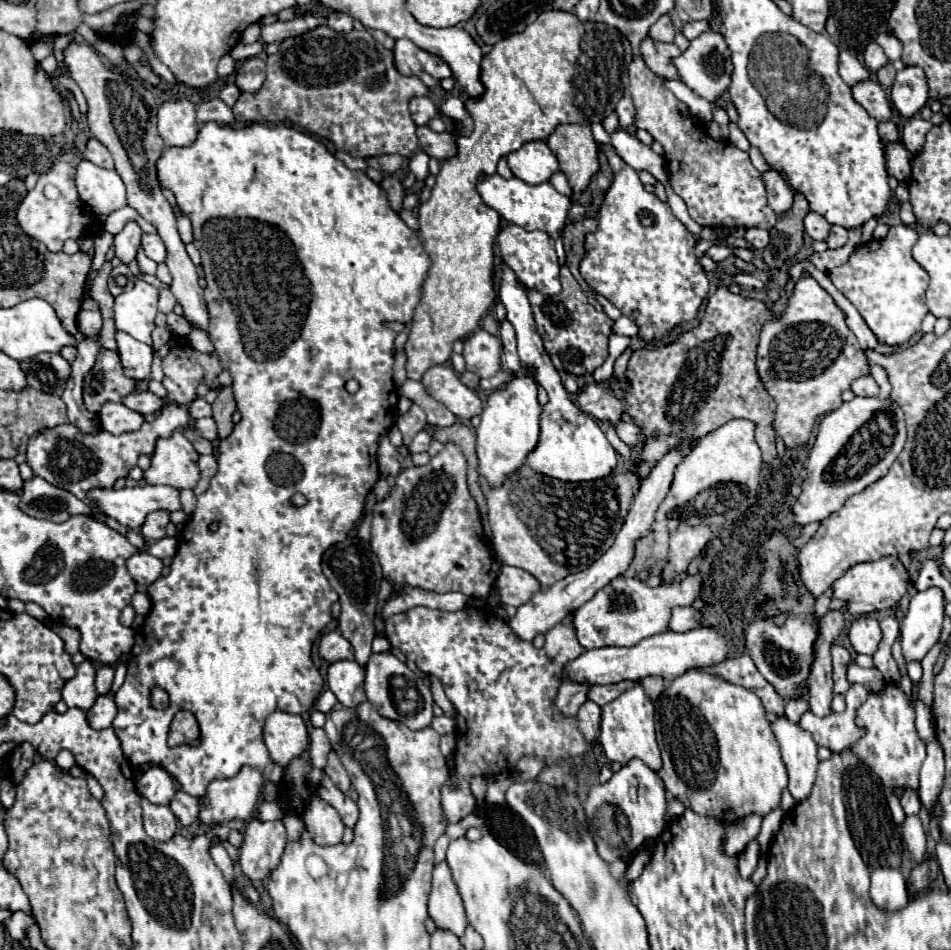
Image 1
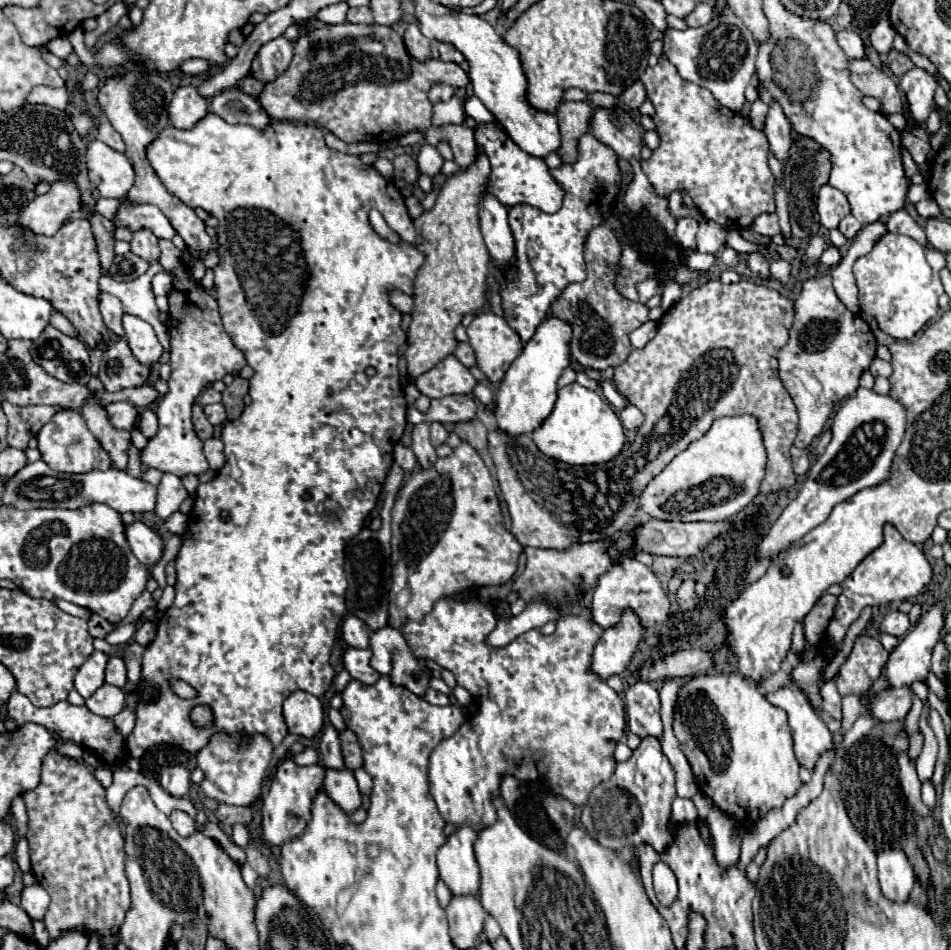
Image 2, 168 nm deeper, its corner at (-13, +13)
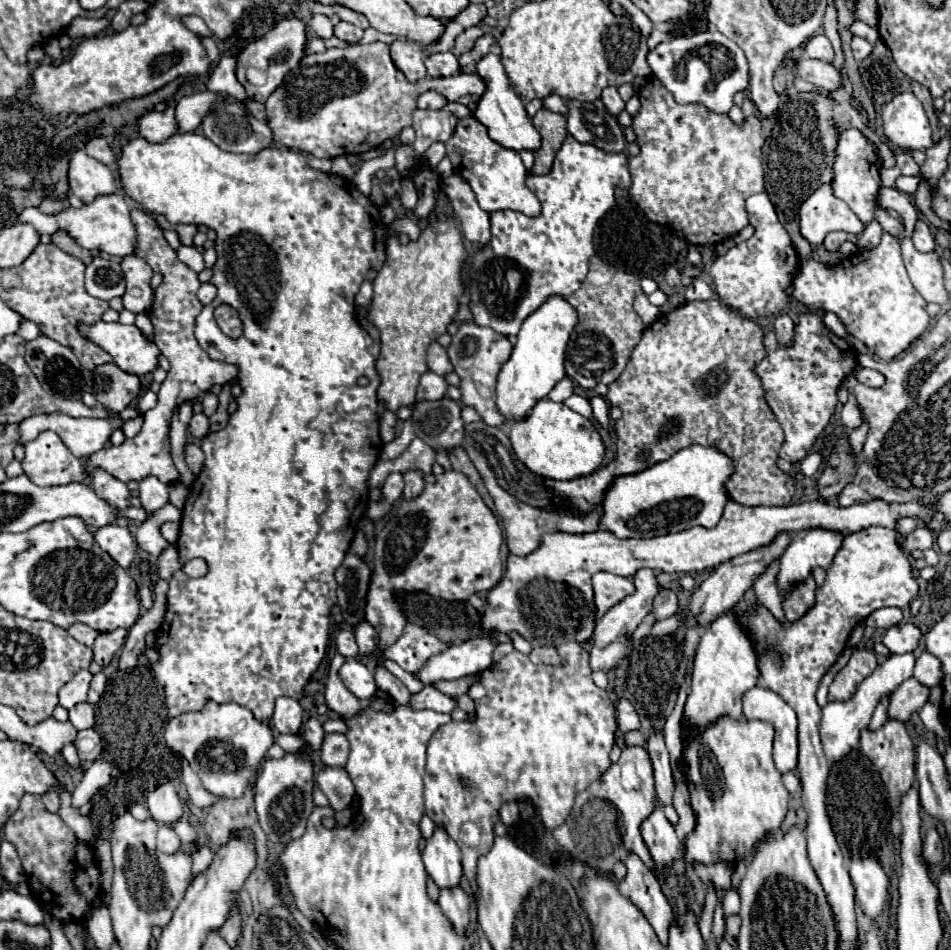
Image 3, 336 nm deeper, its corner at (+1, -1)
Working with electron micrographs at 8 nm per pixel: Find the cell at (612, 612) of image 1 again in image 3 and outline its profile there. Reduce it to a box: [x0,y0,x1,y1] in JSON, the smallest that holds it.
[592,572,634,618]

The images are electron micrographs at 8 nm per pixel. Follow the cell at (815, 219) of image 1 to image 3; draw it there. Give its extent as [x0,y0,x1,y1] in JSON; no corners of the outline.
[798,182,864,246]

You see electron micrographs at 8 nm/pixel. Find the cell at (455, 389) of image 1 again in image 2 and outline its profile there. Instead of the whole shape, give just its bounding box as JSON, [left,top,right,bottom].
[416,356,476,398]

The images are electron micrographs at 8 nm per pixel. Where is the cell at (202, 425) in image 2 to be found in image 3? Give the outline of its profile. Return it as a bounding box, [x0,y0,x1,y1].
[170,400,194,486]

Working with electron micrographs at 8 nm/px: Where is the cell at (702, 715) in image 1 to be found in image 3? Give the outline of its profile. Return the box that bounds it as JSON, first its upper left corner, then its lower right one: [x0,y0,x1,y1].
[684,716,790,866]

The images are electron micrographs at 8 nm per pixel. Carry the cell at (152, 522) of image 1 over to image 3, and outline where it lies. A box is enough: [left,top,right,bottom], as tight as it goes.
[140,476,168,514]

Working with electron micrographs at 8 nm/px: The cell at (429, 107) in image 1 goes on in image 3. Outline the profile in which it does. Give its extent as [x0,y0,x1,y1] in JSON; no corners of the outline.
[418,90,446,110]

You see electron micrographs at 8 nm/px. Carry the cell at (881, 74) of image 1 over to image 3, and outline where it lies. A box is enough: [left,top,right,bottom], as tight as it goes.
[860,40,932,106]

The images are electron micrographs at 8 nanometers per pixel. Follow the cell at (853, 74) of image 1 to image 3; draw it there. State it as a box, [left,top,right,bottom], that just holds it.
[804,34,834,62]

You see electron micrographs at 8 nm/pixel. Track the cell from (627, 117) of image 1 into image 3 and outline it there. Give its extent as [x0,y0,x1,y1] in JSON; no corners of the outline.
[600,86,624,116]

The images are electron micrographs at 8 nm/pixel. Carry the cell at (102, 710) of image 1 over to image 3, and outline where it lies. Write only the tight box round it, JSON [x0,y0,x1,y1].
[68,702,94,730]

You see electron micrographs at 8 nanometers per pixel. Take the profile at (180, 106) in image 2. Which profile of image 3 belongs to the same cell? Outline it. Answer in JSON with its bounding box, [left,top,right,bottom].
[138,106,178,144]

